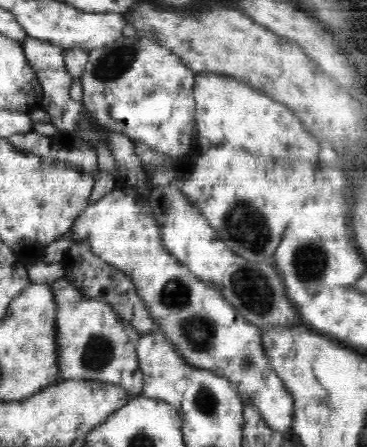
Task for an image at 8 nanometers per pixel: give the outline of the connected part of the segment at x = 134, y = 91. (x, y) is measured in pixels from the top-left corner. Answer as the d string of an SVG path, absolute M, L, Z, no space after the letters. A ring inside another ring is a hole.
M133 29L102 48L88 52L81 76L83 105L96 123L109 131L120 132L132 142L176 158L195 152L192 142L182 142L184 128L196 116L193 88L195 72L170 52L148 39L134 36Z

